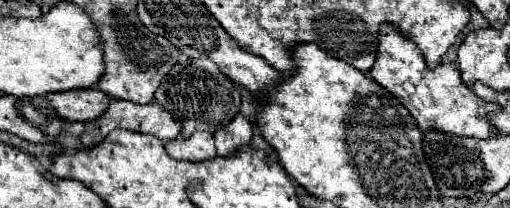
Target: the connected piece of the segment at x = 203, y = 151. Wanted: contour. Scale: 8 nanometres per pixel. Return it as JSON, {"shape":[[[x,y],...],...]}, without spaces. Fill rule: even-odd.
{"shape":[[[195,132],[191,138],[175,138],[175,142],[165,142],[165,150],[175,160],[203,162],[217,156],[215,142],[209,132]]]}

